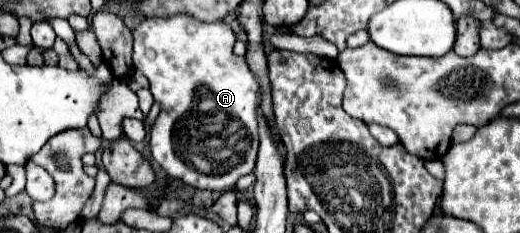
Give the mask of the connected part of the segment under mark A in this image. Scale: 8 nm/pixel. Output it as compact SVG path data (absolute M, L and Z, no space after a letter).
M191 16L171 18L147 18L133 30L133 66L141 70L149 80L149 90L155 102L161 104L161 112L155 118L151 136L151 156L161 168L177 180L201 190L225 192L235 188L239 176L251 174L259 150L259 84L249 72L245 58L233 54L235 34L231 26L223 22L199 22Z

